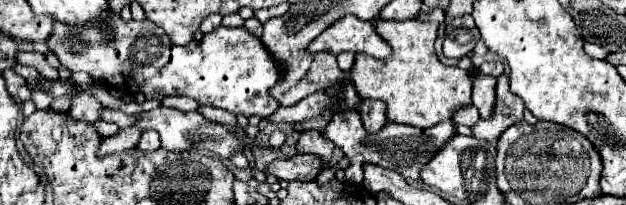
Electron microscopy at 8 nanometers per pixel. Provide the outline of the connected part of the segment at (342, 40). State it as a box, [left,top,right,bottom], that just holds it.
[309,17,391,57]

